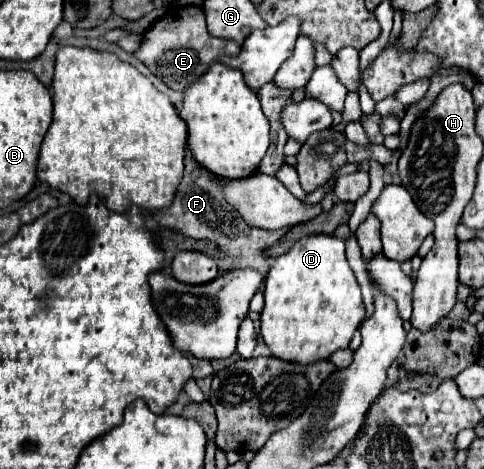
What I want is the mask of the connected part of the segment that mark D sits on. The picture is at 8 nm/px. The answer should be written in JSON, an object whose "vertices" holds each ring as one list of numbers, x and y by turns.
{"vertices":[[309,234,299,238,271,266,265,278,265,308,261,312,261,336,273,356,289,362,311,364,329,358,335,350,347,348,355,330,365,320,365,304,359,282,345,254,345,240,333,234]]}

